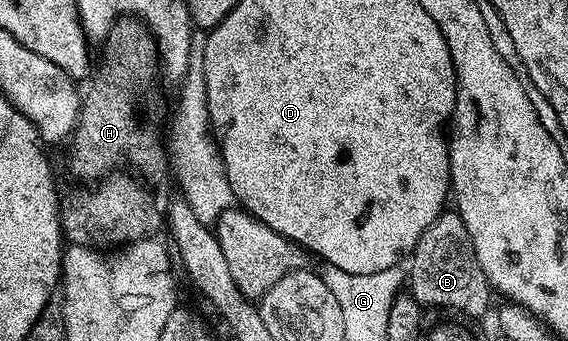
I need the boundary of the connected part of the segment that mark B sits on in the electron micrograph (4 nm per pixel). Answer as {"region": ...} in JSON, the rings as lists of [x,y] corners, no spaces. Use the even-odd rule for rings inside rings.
{"region":[[[444,211],[421,235],[410,254],[409,292],[424,307],[456,309],[467,317],[479,317],[491,305],[493,290],[477,263],[473,243],[458,212]]]}

